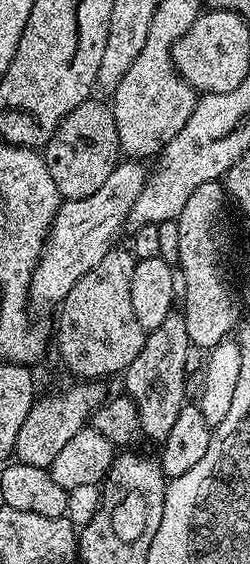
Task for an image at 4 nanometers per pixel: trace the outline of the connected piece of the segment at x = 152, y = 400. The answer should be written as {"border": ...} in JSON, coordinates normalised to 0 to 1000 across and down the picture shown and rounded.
{"border":[[[696,551],[668,559],[668,566],[652,566],[652,573],[636,573],[636,580],[592,585],[572,622],[556,622],[556,629],[540,629],[540,637],[500,652],[496,695],[548,715],[560,766],[584,768],[624,785],[656,784],[700,743],[716,743],[716,729],[748,716],[740,638],[752,637],[756,624],[764,613],[736,553]]]}

